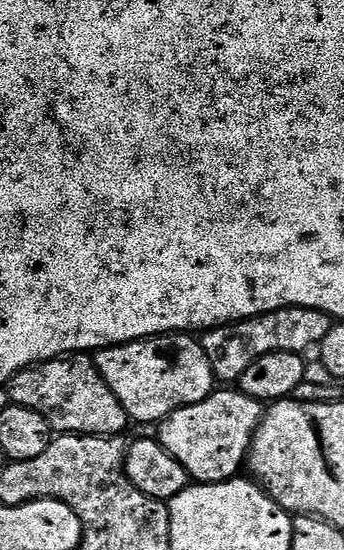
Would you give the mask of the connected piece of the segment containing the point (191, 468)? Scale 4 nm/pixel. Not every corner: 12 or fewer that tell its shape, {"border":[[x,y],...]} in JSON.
{"border":[[215,390],[156,428],[200,484],[235,479],[264,411]]}

